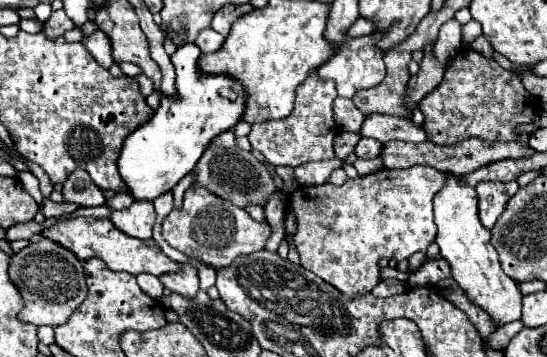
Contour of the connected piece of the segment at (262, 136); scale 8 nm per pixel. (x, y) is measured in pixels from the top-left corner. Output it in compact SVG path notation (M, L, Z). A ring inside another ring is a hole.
M317 73L309 75L303 83L297 87L297 99L291 115L287 119L271 119L263 123L253 123L249 141L251 147L271 163L271 165L303 165L309 161L319 159L333 159L333 137L337 135L337 127L333 121L333 99L337 97L335 83L333 81L319 81Z

